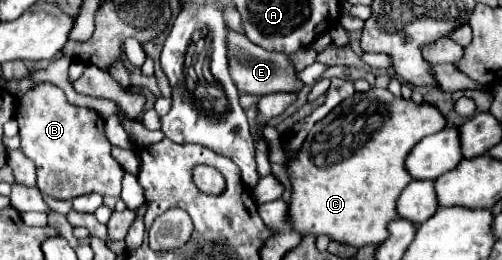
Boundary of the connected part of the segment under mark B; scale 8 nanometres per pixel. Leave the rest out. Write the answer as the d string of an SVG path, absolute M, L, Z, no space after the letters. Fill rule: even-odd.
M44 83L20 99L16 113L20 125L20 151L36 163L38 189L54 199L74 199L88 193L120 197L122 167L112 157L112 143L104 131L104 119L93 109L70 105L64 91Z

